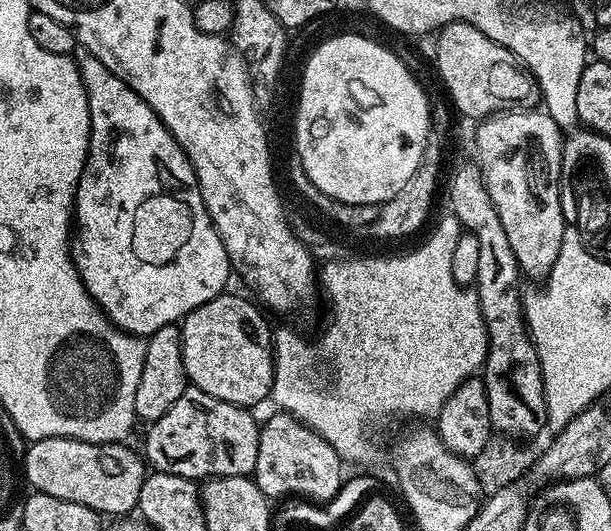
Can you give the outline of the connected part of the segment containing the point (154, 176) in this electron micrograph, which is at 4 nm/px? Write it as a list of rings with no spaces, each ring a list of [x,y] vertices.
[[[82,54],[77,59],[77,68],[81,74],[81,80],[87,93],[87,109],[89,110],[89,152],[85,158],[85,164],[79,177],[77,196],[73,198],[73,210],[75,212],[75,234],[71,239],[73,263],[77,267],[79,277],[87,289],[87,293],[97,303],[97,306],[105,312],[106,319],[114,327],[127,332],[134,337],[148,337],[159,329],[172,327],[178,321],[190,315],[199,305],[211,301],[215,296],[222,294],[231,279],[231,268],[227,249],[223,249],[223,241],[203,205],[203,197],[199,193],[199,181],[193,172],[191,161],[183,153],[183,149],[175,141],[173,134],[163,125],[163,121],[123,80],[115,77],[111,69],[103,65],[94,55]]]

